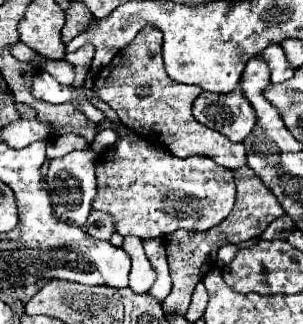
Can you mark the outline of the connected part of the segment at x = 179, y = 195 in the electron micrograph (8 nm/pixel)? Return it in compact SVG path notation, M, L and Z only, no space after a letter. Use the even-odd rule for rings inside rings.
M119 128L115 132L117 142L97 156L99 194L91 208L107 212L121 236L165 238L179 228L203 232L229 216L235 202L235 178L231 170L207 156L177 158L145 138L121 134Z

